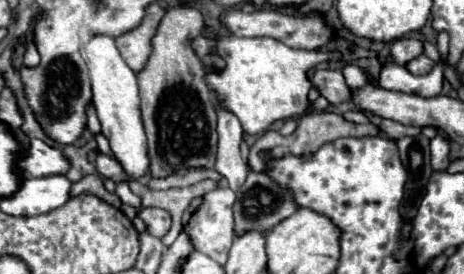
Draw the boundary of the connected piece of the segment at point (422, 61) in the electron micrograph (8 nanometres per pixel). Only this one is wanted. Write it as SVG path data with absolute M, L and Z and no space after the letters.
M420 55L420 57L412 59L412 61L406 65L406 69L408 69L412 75L426 75L426 73L432 71L432 67L434 67L434 63L432 63L432 59L428 59L426 55Z

